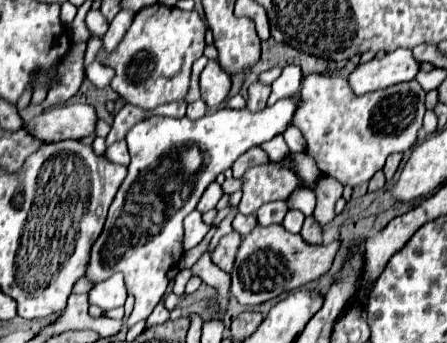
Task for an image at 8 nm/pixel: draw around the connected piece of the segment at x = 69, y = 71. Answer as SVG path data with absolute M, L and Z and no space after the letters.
M72 43L72 51L68 51L68 59L64 59L64 67L60 67L60 75L56 75L56 85L50 87L46 99L38 105L26 105L24 109L20 109L20 117L24 121L36 117L40 111L52 105L70 101L76 95L84 79L84 53L86 43Z

